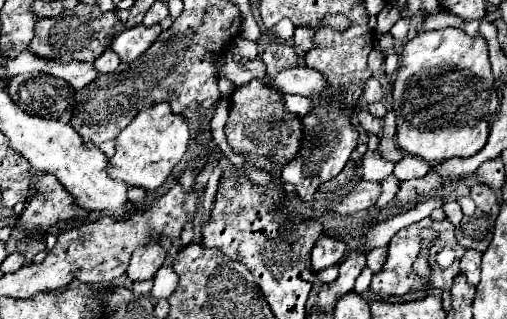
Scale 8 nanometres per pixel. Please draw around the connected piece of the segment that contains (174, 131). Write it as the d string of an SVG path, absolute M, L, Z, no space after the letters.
M168 102L140 110L130 126L116 138L116 154L108 162L108 174L114 180L124 180L128 186L156 190L166 182L172 168L182 160L188 148L190 132L184 116L172 112Z

